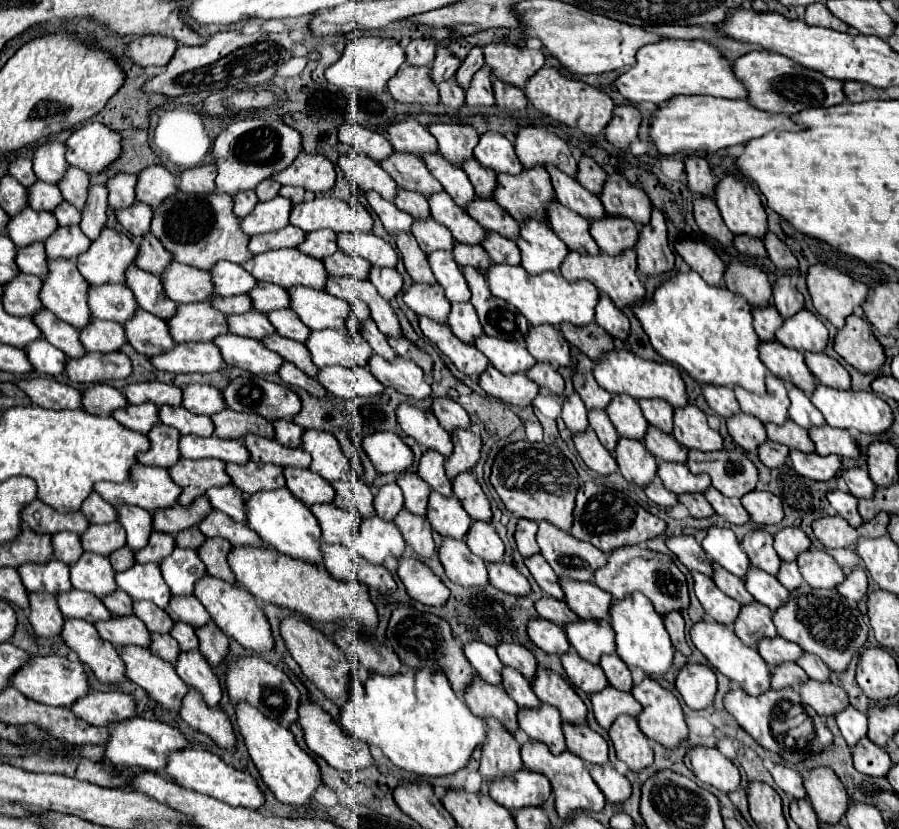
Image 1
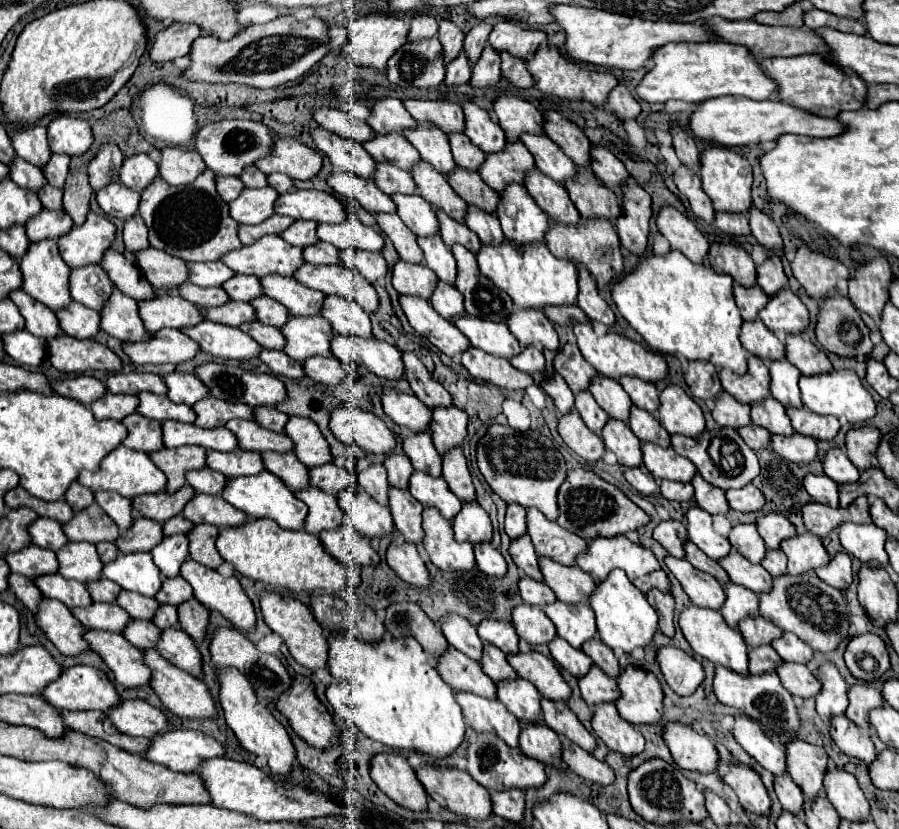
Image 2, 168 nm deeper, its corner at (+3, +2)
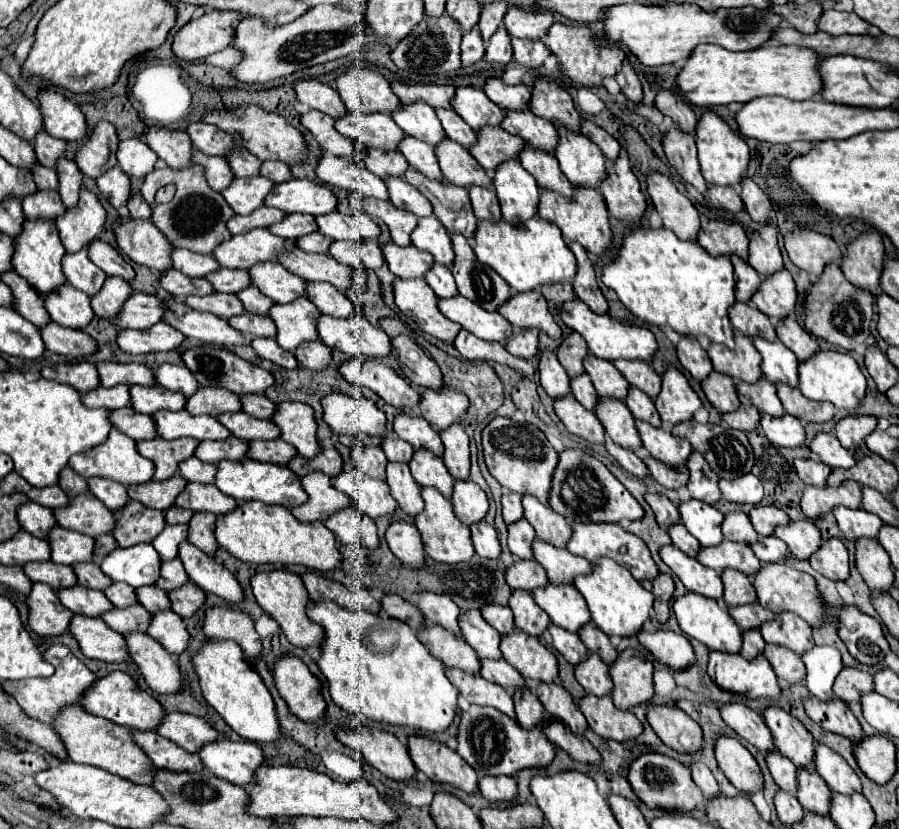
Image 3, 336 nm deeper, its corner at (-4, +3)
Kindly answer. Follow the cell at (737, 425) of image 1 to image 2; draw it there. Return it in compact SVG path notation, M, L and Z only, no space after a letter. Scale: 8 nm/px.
M724 392L720 398L716 398L712 416L714 416L716 424L720 424L724 428L738 430L740 426L748 426L750 424L750 406L748 404L740 404L730 394Z

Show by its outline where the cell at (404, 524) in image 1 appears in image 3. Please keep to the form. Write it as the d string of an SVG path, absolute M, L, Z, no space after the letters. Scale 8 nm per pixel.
M389 461L387 463L387 485L391 487L393 499L399 503L399 507L409 515L415 517L423 511L423 499L421 489L417 481L411 477L409 465Z

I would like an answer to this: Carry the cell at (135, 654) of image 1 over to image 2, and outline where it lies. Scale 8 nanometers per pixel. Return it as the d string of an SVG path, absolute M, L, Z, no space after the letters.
M88 630L86 636L92 650L108 664L114 672L116 682L122 686L148 686L152 672L144 662L144 652L134 648L122 634L108 634L100 630Z

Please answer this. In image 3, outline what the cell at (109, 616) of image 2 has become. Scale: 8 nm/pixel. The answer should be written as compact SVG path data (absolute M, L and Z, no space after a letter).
M73 585L67 589L57 591L59 601L73 613L83 613L87 617L99 617L101 613L113 609L111 601L103 595L103 591L83 589L81 585Z

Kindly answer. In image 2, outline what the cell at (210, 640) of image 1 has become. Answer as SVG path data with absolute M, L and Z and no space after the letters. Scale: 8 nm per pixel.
M196 598L182 602L178 608L178 616L180 616L182 630L188 632L196 642L202 642L206 638L210 612Z

